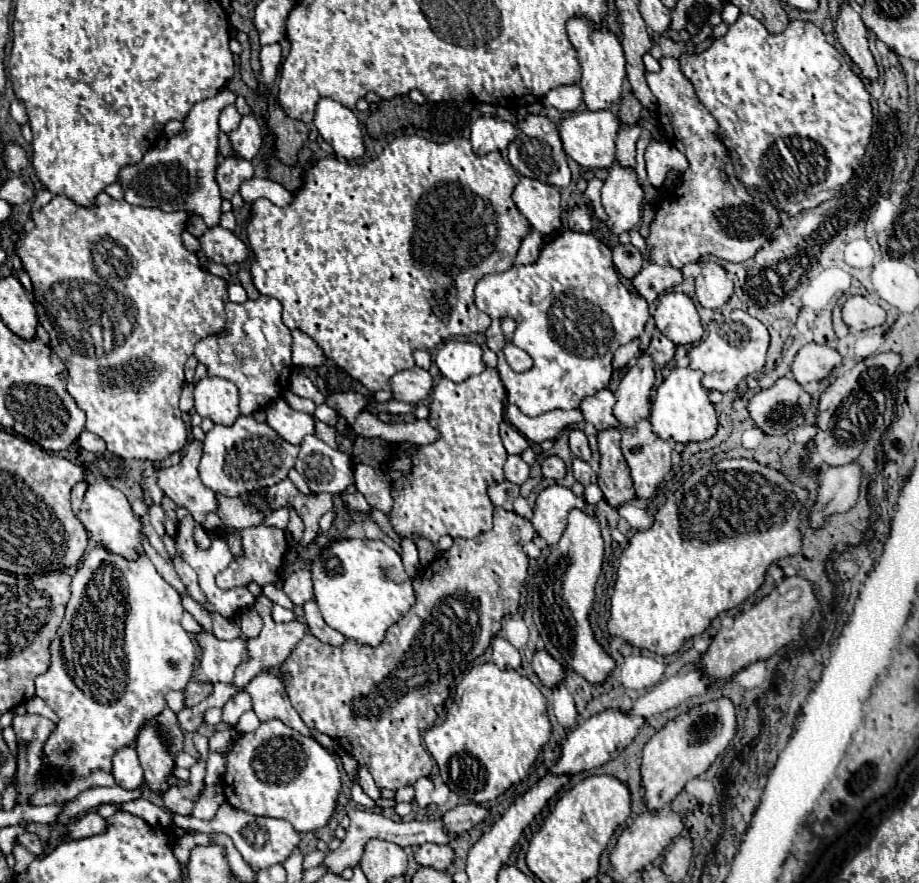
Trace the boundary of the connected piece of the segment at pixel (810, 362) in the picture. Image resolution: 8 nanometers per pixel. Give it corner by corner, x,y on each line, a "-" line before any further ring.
812,342
798,350
792,364
792,376
800,384
818,382
818,380
824,380
832,372
832,368
840,364
840,360
842,358
836,348

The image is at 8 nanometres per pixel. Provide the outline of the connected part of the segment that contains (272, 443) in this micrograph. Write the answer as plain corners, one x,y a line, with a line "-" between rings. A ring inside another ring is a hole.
240,416
234,426
216,424
204,440
204,454
198,466
200,480
222,496
240,496
258,488
274,486
288,476
300,448
282,440
268,424
256,422
252,416
-
264,448
264,460
262,460

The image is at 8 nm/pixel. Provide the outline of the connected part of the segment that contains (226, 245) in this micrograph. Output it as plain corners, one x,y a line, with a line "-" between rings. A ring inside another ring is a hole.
222,226
206,230
204,236
200,236
200,244
204,248
204,240
220,240
220,252
222,252
222,262
244,262
248,258
248,248
246,244
236,238
230,230
224,230

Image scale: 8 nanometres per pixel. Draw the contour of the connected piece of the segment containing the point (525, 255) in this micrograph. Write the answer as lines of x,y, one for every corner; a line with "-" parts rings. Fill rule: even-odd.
526,234
522,244
520,244
520,250
518,250
518,256
516,256
516,262
514,264
534,264
540,256
540,250
542,250
542,236
540,234

